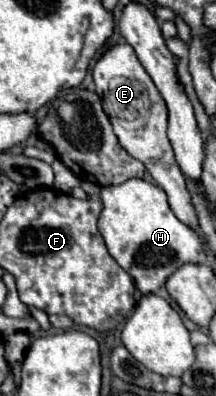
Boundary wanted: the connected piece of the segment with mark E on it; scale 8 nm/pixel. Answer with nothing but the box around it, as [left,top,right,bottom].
[92,43,198,229]

